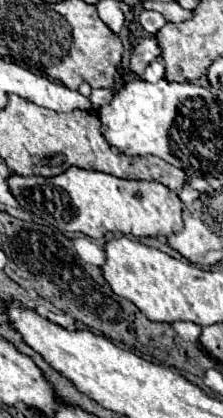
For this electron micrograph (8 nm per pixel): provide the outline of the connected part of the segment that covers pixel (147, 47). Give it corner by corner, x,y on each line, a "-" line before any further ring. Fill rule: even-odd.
147,36
147,38
141,38
141,42
133,48
133,54
131,54
131,70
135,74
143,74
143,70
149,66
149,62
157,60
161,56
161,46
157,44
157,38
155,36

